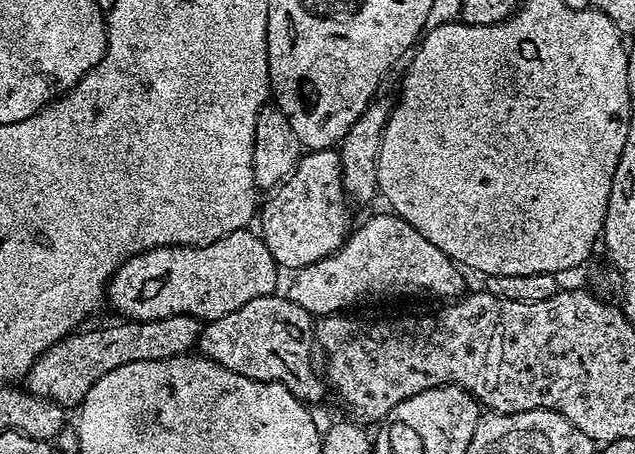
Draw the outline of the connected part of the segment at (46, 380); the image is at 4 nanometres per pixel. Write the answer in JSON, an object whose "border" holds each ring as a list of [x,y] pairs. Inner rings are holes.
{"border":[[[169,316],[159,320],[126,320],[118,322],[115,328],[94,328],[91,332],[80,330],[66,336],[51,346],[44,355],[31,366],[24,376],[25,387],[33,394],[67,410],[74,410],[82,403],[82,399],[104,378],[104,374],[112,374],[112,370],[120,370],[120,366],[128,366],[132,362],[156,362],[167,360],[173,356],[185,356],[197,345],[198,336],[202,332],[203,321],[195,316]]]}

